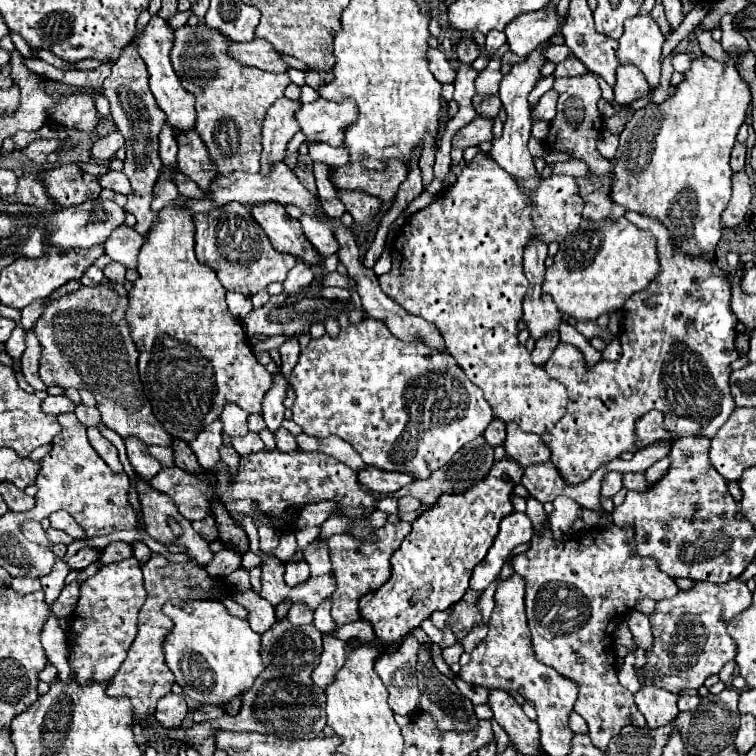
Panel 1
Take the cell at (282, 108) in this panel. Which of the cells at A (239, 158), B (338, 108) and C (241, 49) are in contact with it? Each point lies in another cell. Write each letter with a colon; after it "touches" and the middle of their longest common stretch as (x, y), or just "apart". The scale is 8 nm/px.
A: touches (261, 131)
B: touches (295, 118)
C: apart

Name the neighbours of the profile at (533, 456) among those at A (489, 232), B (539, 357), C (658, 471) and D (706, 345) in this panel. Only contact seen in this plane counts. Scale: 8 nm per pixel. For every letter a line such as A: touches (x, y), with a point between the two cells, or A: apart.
A: touches (523, 429)
B: apart
C: apart
D: touches (546, 446)

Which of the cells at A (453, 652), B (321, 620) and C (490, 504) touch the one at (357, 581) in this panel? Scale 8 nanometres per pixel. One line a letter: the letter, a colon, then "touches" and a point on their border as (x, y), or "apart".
A: apart
B: touches (331, 614)
C: touches (389, 574)

